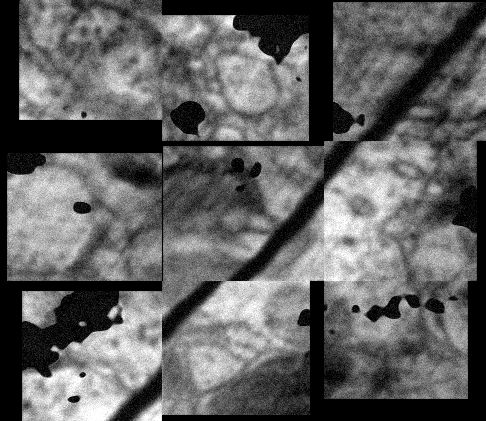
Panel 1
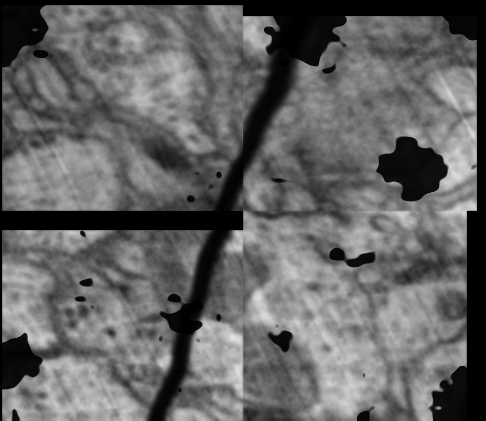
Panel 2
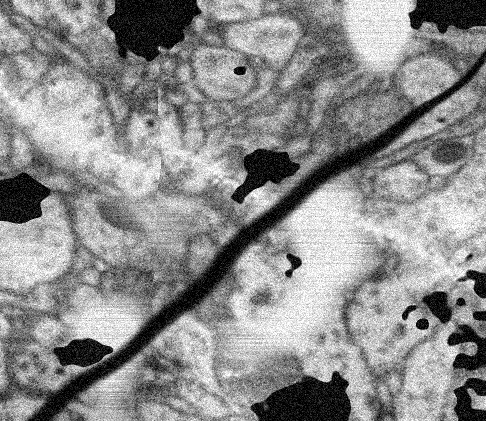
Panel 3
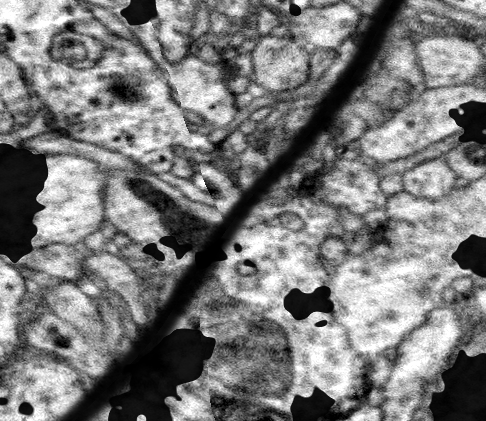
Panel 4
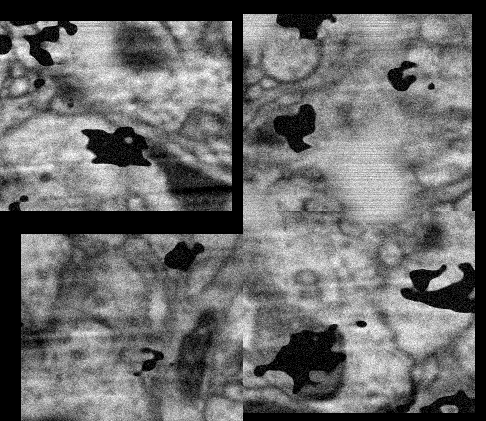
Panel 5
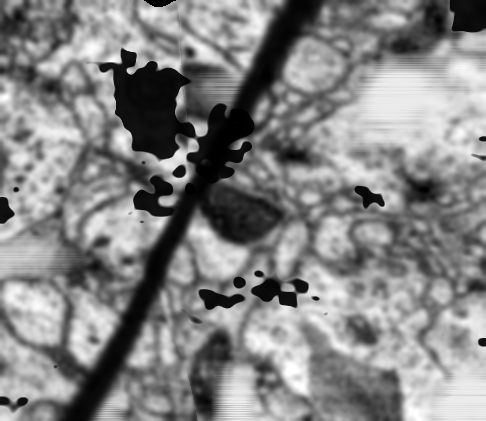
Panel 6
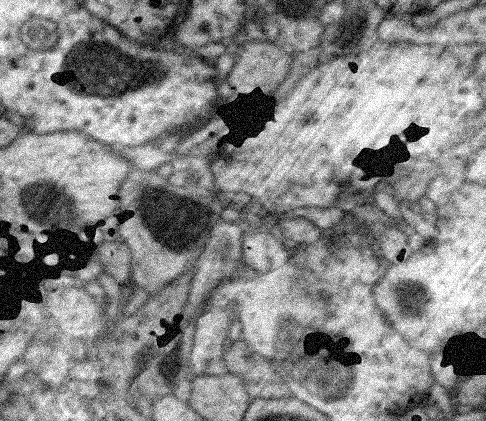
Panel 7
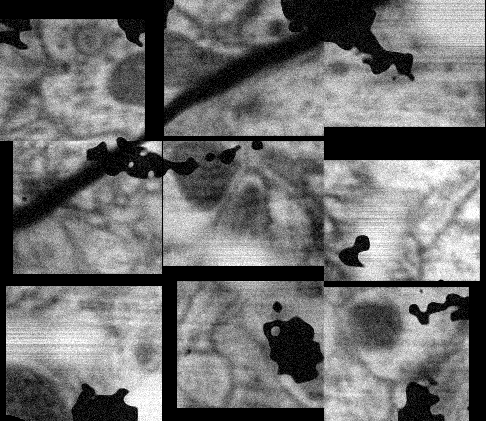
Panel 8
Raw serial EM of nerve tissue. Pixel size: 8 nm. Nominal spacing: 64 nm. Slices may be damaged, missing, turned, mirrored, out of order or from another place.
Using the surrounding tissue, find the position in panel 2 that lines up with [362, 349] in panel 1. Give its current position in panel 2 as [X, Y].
[323, 416]

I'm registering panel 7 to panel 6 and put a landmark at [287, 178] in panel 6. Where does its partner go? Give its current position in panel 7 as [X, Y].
[221, 176]

